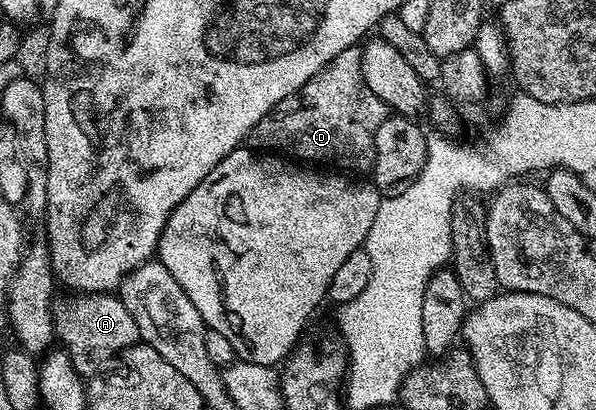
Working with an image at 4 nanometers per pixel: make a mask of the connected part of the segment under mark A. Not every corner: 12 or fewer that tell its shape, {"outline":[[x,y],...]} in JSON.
{"outline":[[77,294],[55,334],[77,374],[96,375],[141,333],[120,297]]}

